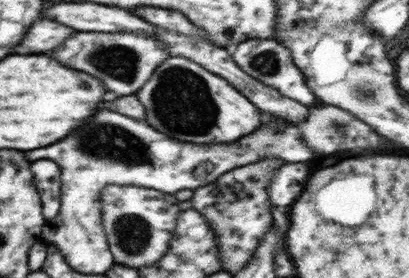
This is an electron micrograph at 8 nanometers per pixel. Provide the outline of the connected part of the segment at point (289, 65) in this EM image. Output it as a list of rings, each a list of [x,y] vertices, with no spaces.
[[[274,38],[248,39],[237,44],[231,50],[234,62],[236,62],[248,76],[256,78],[261,84],[268,84],[268,87],[276,88],[277,92],[280,92],[283,96],[298,101],[307,107],[319,102],[314,98],[315,95],[306,85],[306,76],[304,76],[304,74],[300,72],[300,69],[296,68],[294,62],[292,62],[290,50],[274,40]]]

